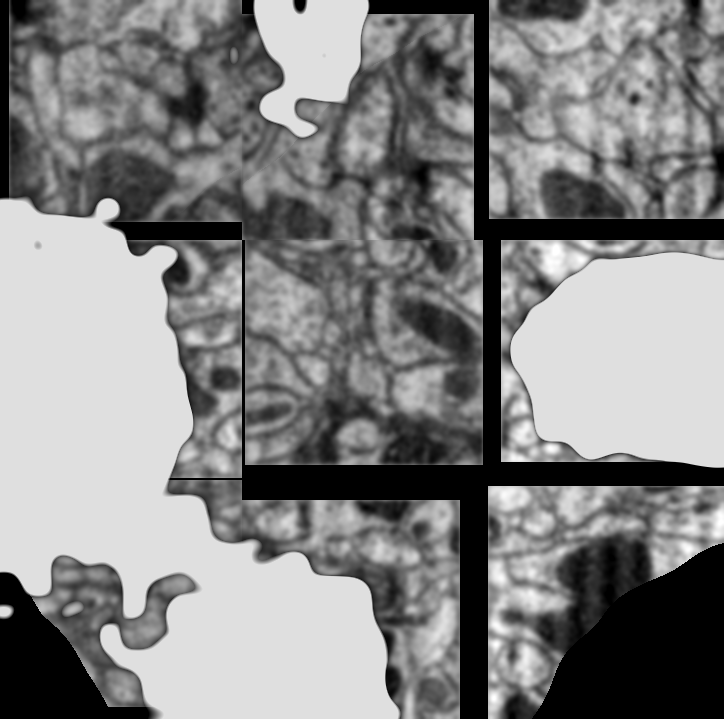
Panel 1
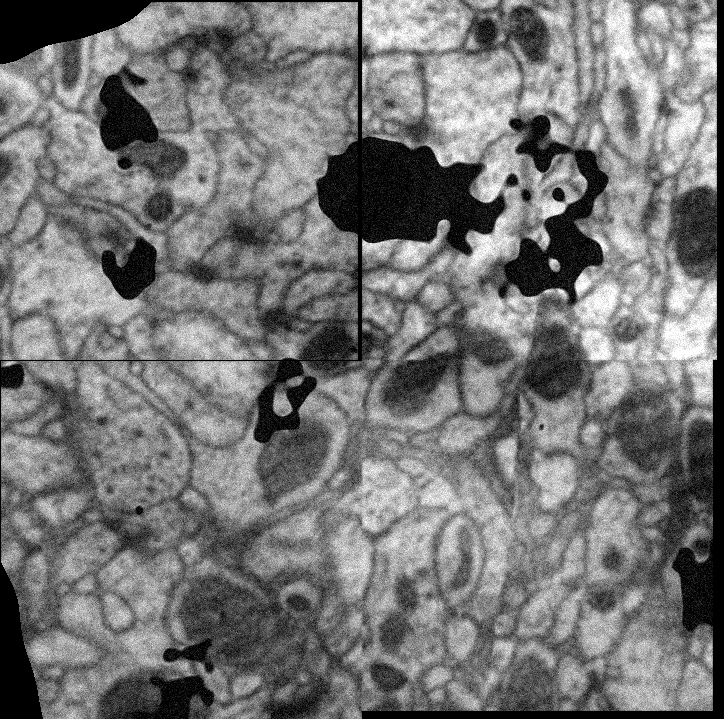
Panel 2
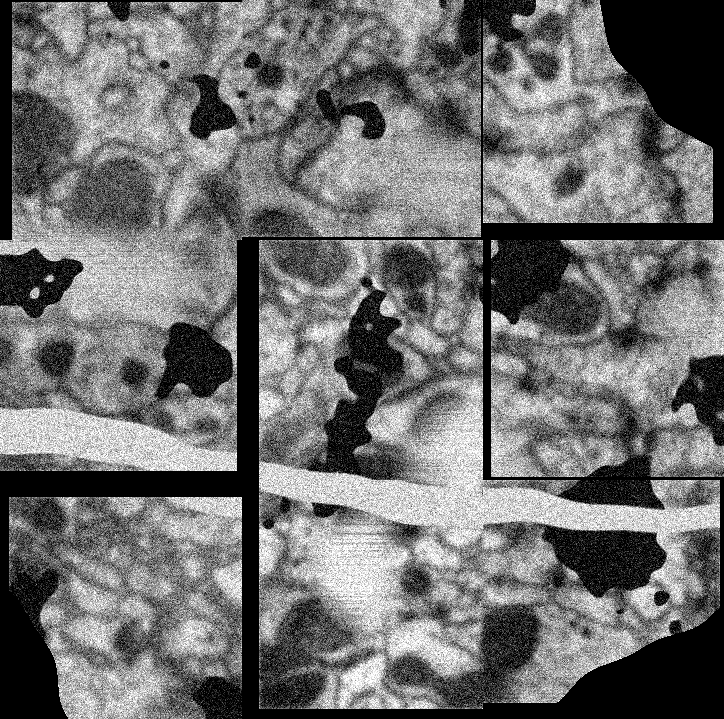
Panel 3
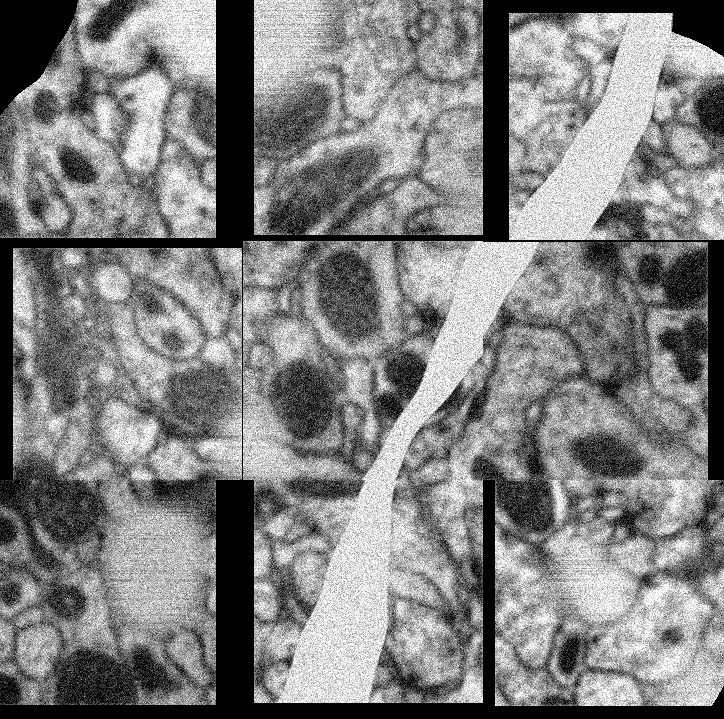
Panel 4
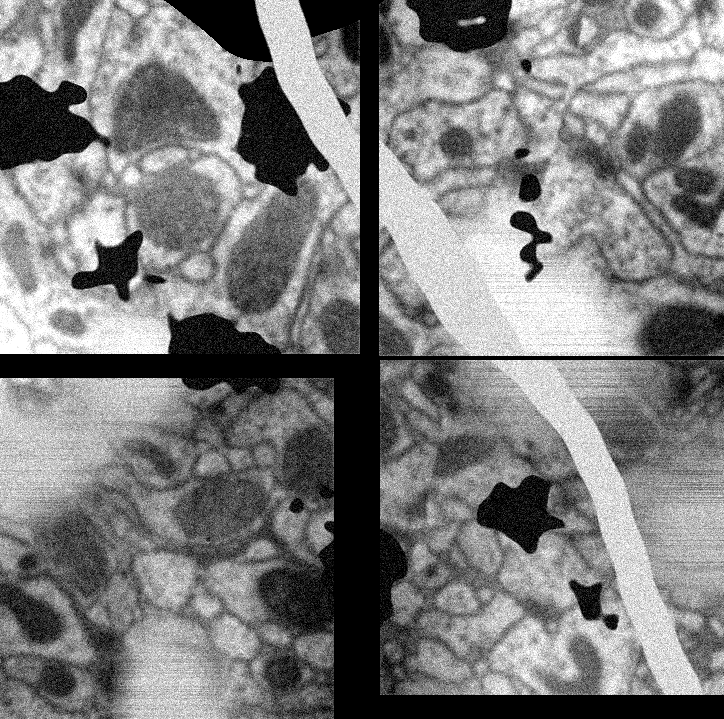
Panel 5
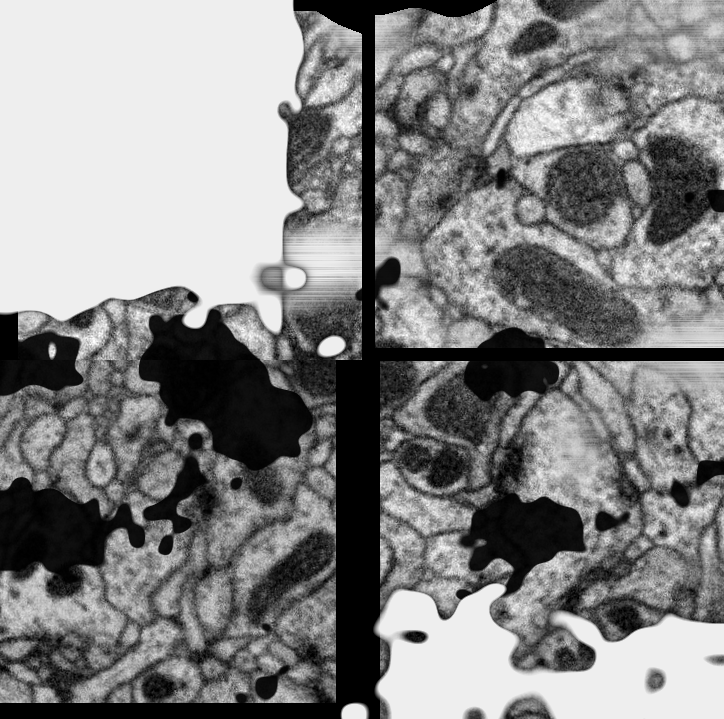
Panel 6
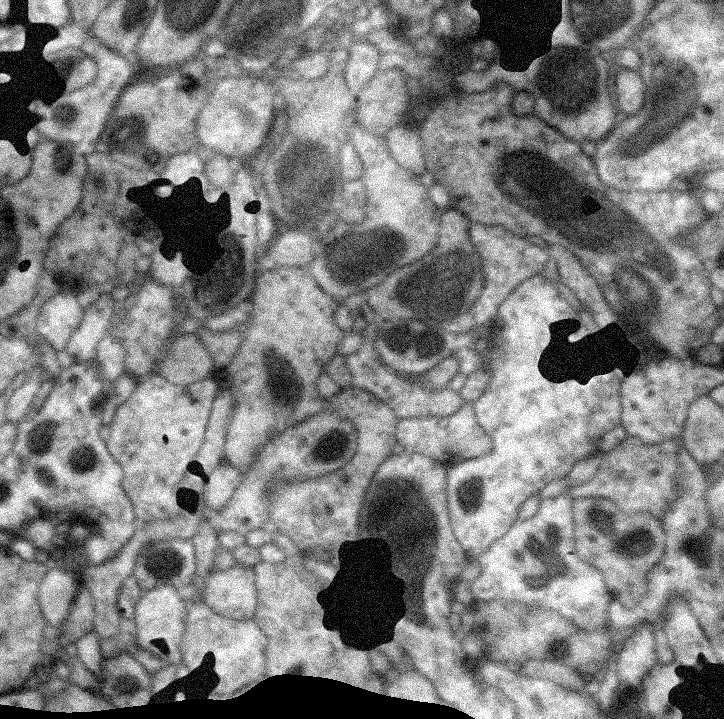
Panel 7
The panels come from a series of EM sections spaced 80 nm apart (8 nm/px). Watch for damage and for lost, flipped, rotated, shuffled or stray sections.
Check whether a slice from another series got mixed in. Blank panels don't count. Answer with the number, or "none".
none

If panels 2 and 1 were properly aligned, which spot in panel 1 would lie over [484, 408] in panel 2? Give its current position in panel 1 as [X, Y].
[407, 387]

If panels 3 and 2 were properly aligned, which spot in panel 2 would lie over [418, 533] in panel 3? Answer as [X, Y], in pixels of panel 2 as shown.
[567, 318]

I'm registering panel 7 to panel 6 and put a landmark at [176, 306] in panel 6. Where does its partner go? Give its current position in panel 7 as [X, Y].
[157, 163]

